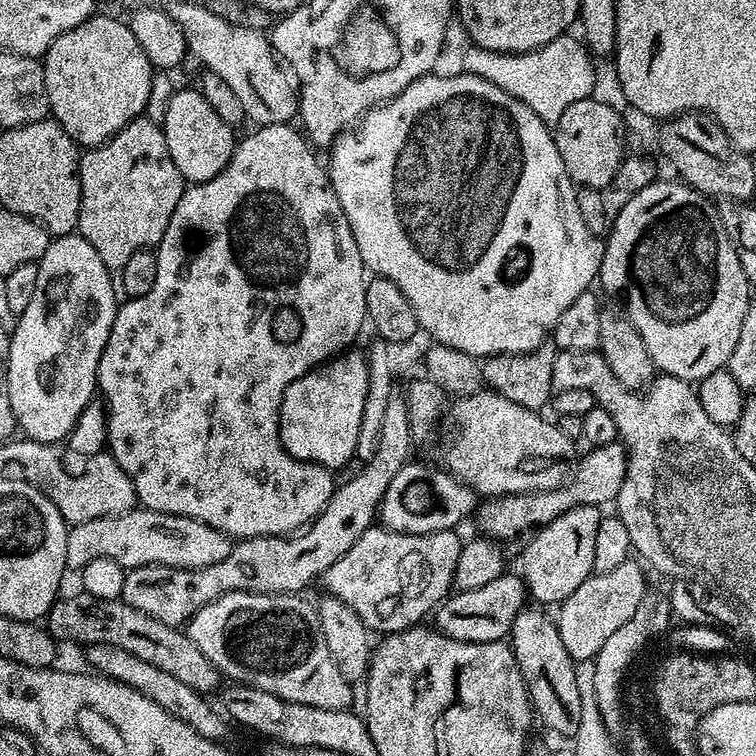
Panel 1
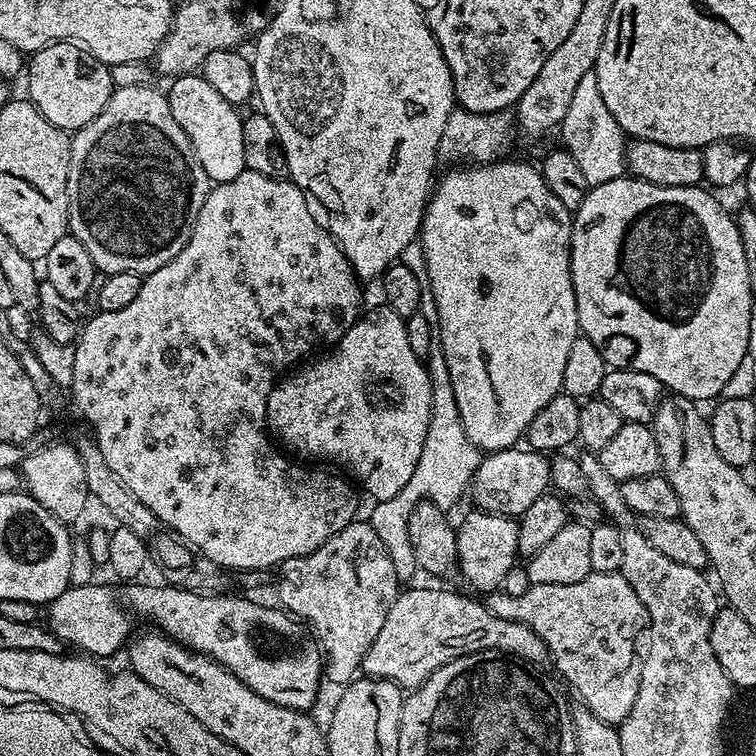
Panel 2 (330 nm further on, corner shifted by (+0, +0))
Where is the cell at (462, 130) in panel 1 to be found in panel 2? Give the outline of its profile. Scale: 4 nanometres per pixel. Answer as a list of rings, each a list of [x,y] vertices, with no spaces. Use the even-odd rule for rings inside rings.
[[[497,158],[491,162],[476,162],[471,166],[456,166],[444,177],[435,181],[424,207],[424,220],[420,223],[418,243],[424,251],[424,261],[428,271],[427,283],[430,285],[434,304],[438,310],[441,338],[439,351],[446,358],[446,370],[450,374],[450,382],[454,386],[454,402],[458,402],[458,414],[462,418],[462,426],[474,446],[485,453],[500,452],[521,443],[522,437],[530,426],[530,418],[550,402],[550,398],[561,395],[564,386],[566,357],[570,355],[570,345],[580,332],[578,322],[578,306],[572,289],[570,274],[570,238],[572,237],[573,213],[554,194],[550,194],[550,186],[542,178],[539,167],[523,164],[520,160],[503,160]]]

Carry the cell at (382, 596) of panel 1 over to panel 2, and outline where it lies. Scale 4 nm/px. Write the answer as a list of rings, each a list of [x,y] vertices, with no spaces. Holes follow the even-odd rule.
[[[472,510],[472,513],[465,518],[456,528],[456,558],[458,561],[459,575],[464,575],[464,580],[472,589],[480,594],[491,594],[499,589],[502,578],[511,568],[518,564],[518,523],[513,517],[499,516],[489,512]]]

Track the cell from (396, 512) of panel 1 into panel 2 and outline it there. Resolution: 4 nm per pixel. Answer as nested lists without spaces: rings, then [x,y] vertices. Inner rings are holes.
[[[520,446],[503,448],[500,452],[487,453],[487,455],[481,459],[478,470],[474,474],[470,485],[470,500],[472,496],[473,502],[476,503],[473,505],[481,512],[519,518],[531,504],[538,502],[538,498],[549,491],[551,482],[552,465],[547,455],[525,450]]]

